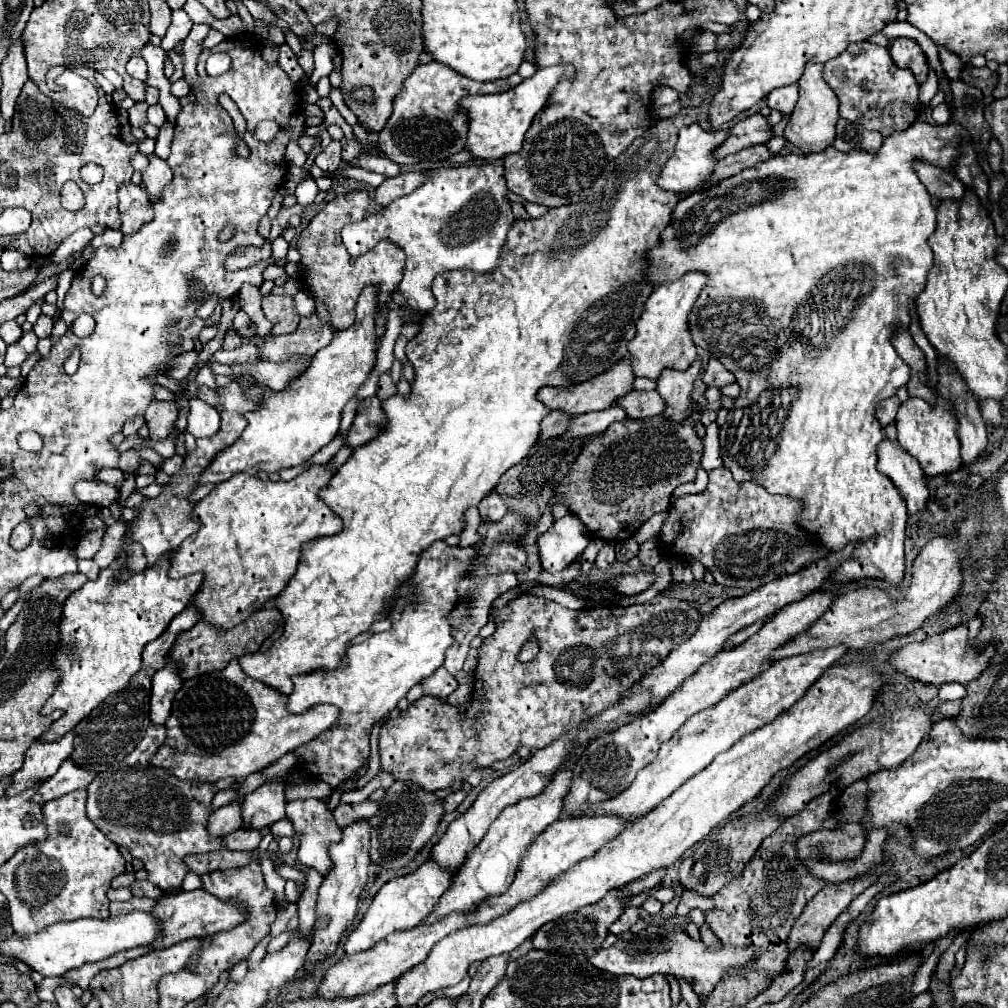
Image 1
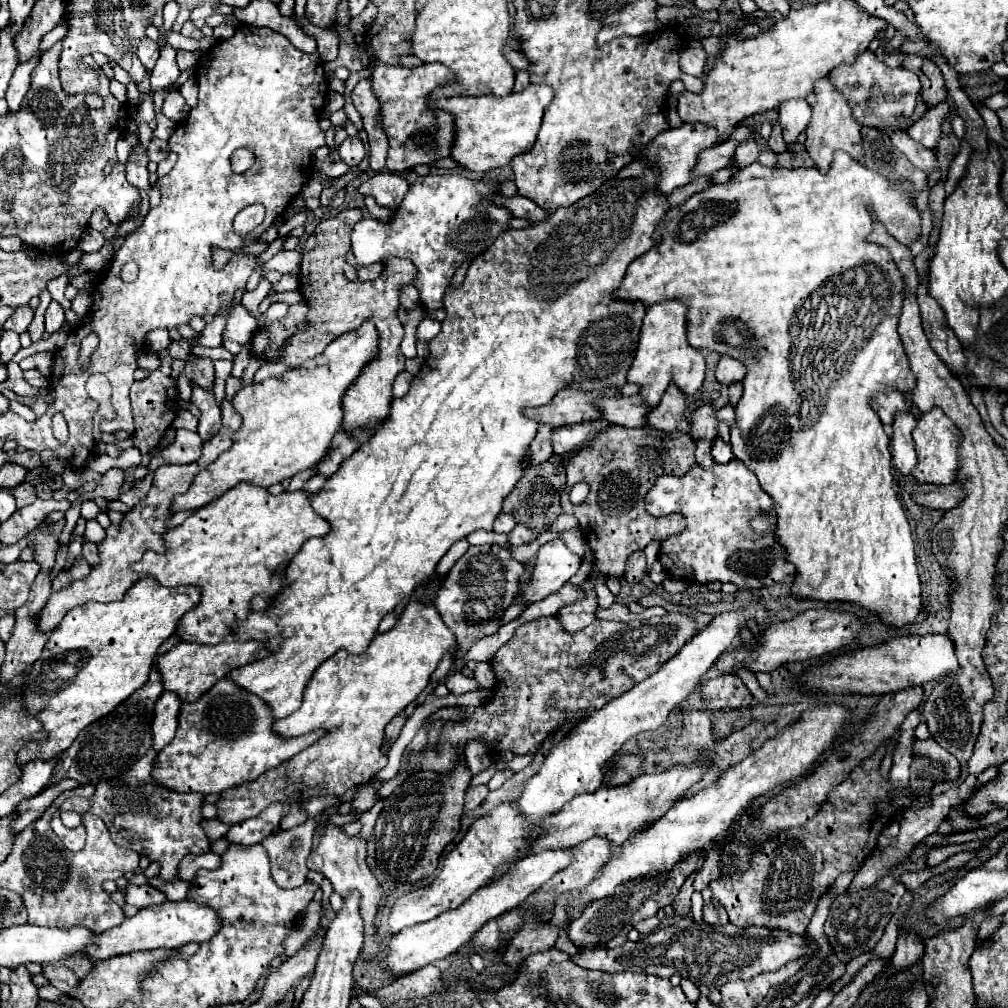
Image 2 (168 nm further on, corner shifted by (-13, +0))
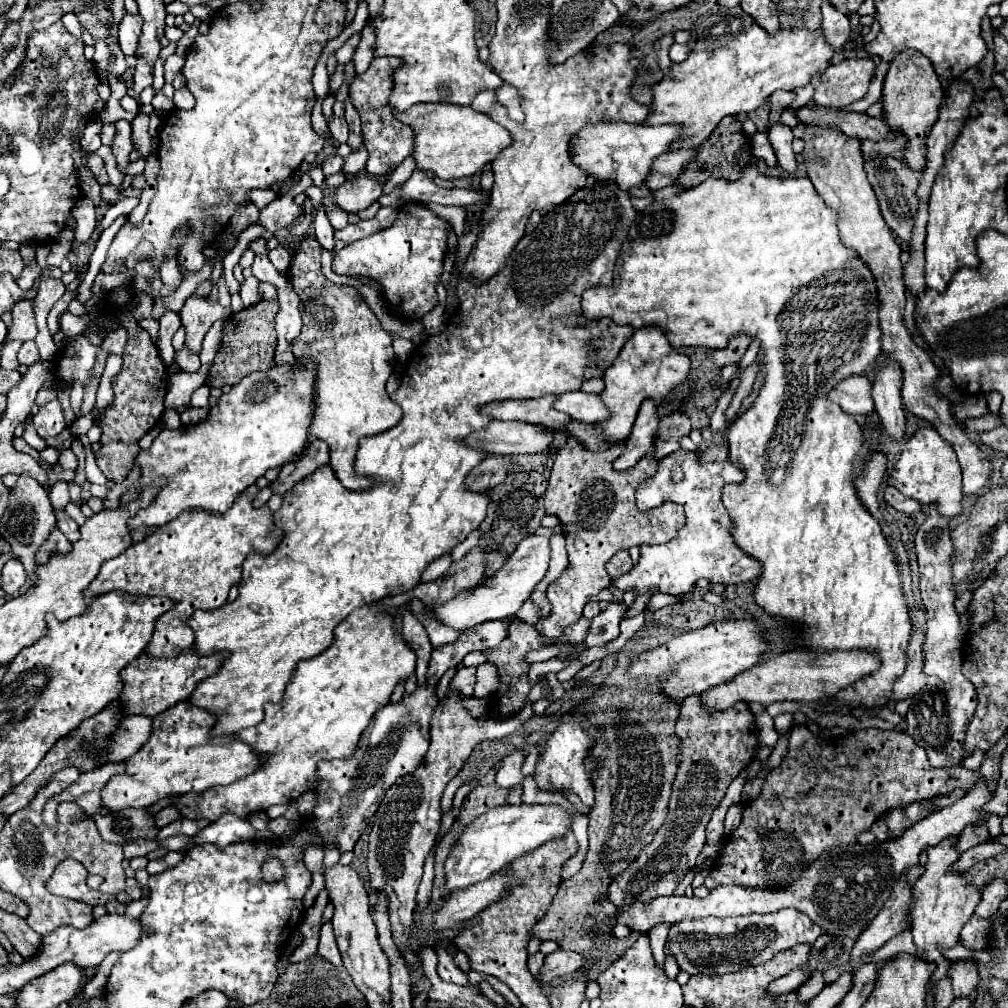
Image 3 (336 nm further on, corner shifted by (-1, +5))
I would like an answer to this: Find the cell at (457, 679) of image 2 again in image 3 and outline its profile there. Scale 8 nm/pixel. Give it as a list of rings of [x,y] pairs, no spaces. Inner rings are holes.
[[[460,667],[450,681],[450,689],[462,693],[464,697],[470,697],[474,691],[474,679],[476,679],[474,667]]]

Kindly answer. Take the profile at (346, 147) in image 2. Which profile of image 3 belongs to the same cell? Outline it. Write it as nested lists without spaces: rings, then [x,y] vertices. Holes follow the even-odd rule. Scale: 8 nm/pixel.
[[[332,117],[332,119],[328,121],[328,129],[330,129],[330,133],[334,135],[334,139],[336,139],[338,143],[346,143],[346,141],[348,141],[348,125],[346,125],[344,117],[342,117],[342,119]]]

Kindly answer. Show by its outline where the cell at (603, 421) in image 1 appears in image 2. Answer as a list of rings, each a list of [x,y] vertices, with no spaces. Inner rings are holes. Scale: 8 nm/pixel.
[[[596,420],[596,422],[584,422],[580,426],[560,426],[552,430],[552,448],[556,456],[568,454],[574,448],[580,448],[582,444],[590,442],[594,434],[598,434],[602,428],[606,428],[608,422]]]

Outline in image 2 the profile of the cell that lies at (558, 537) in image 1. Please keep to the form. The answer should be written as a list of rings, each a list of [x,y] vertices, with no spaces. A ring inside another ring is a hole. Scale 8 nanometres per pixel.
[[[560,538],[546,542],[536,556],[534,572],[528,586],[522,586],[514,602],[526,606],[544,600],[546,596],[558,592],[580,568],[580,558],[572,554]]]

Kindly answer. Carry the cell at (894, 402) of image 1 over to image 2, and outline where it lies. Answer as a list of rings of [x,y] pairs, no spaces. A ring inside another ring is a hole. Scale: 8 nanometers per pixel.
[[[886,390],[886,392],[878,392],[876,396],[872,396],[872,410],[878,414],[878,418],[882,420],[884,426],[892,424],[892,418],[896,412],[900,410],[908,410],[904,396],[898,390]]]

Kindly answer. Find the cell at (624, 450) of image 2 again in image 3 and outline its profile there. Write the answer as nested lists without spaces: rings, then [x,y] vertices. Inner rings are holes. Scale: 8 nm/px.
[[[568,437],[566,445],[556,453],[548,489],[544,495],[544,507],[548,515],[556,515],[564,527],[566,549],[570,565],[566,571],[548,585],[546,597],[552,605],[552,613],[536,623],[536,629],[546,637],[554,639],[562,635],[562,629],[576,623],[582,617],[586,601],[598,595],[604,587],[612,583],[606,573],[606,563],[618,551],[628,551],[634,545],[654,545],[666,543],[684,525],[682,505],[660,505],[652,511],[638,511],[634,505],[634,491],[642,479],[656,473],[658,461],[654,453],[648,453],[626,471],[614,471],[614,459],[624,451],[622,441],[610,441],[606,449],[584,449],[574,437]]]

